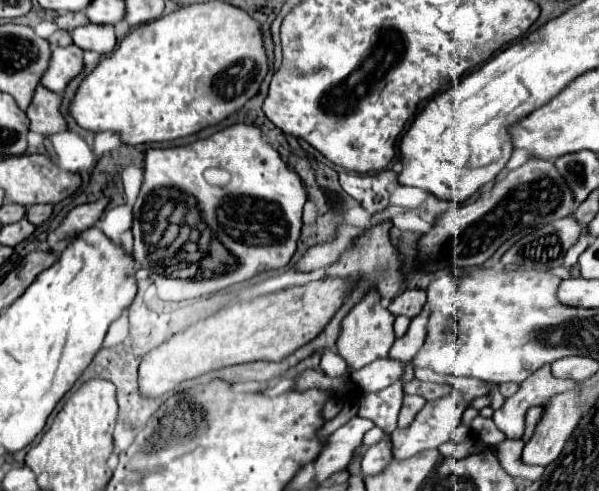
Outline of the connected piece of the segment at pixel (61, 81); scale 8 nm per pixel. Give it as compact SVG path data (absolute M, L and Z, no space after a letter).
M73 46L67 48L53 48L53 56L47 68L47 74L43 74L41 84L53 92L63 94L67 84L79 76L83 70L83 50Z

